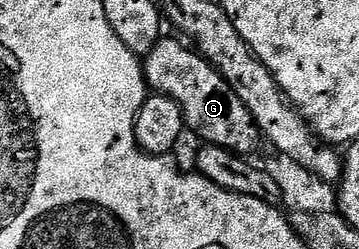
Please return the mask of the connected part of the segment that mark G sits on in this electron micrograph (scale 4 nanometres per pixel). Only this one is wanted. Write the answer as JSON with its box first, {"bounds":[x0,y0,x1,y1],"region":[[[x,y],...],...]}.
{"bounds":[142,37,261,156],"region":[[[160,37],[158,44],[145,55],[142,68],[148,87],[154,93],[177,100],[186,129],[204,138],[204,143],[219,146],[236,155],[251,156],[261,143],[261,135],[253,116],[249,116],[249,108],[237,100],[237,92],[229,88],[229,84],[202,54],[190,45],[182,46],[178,37],[167,37]]]}

